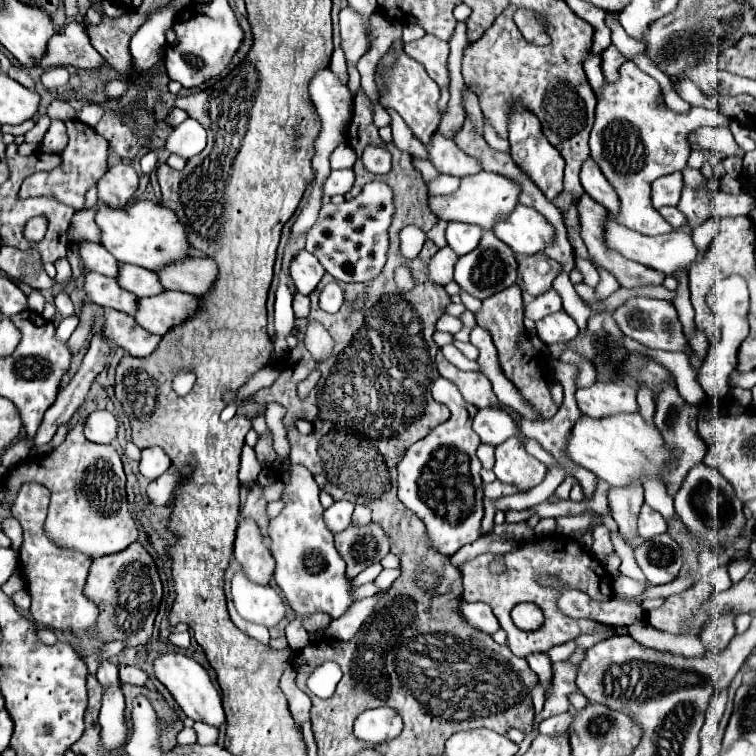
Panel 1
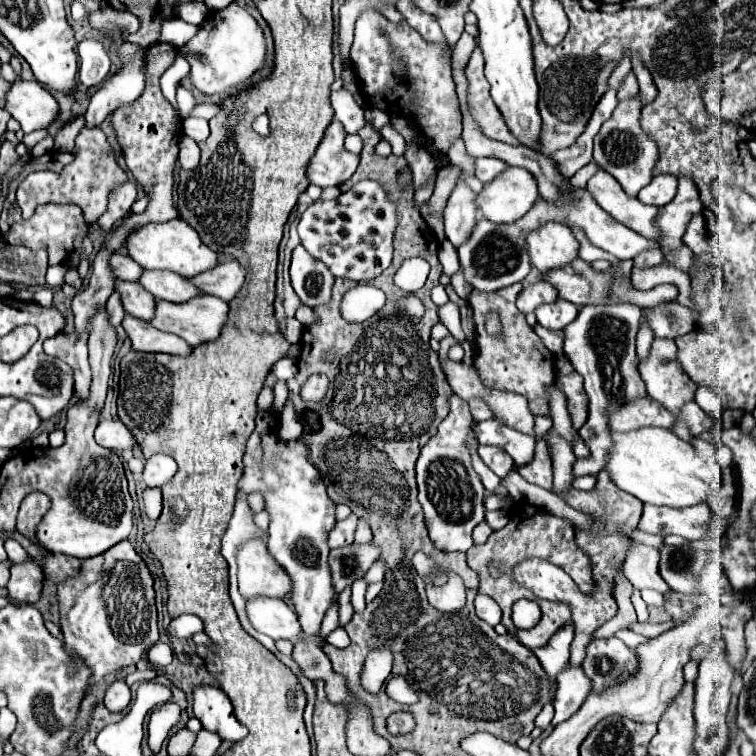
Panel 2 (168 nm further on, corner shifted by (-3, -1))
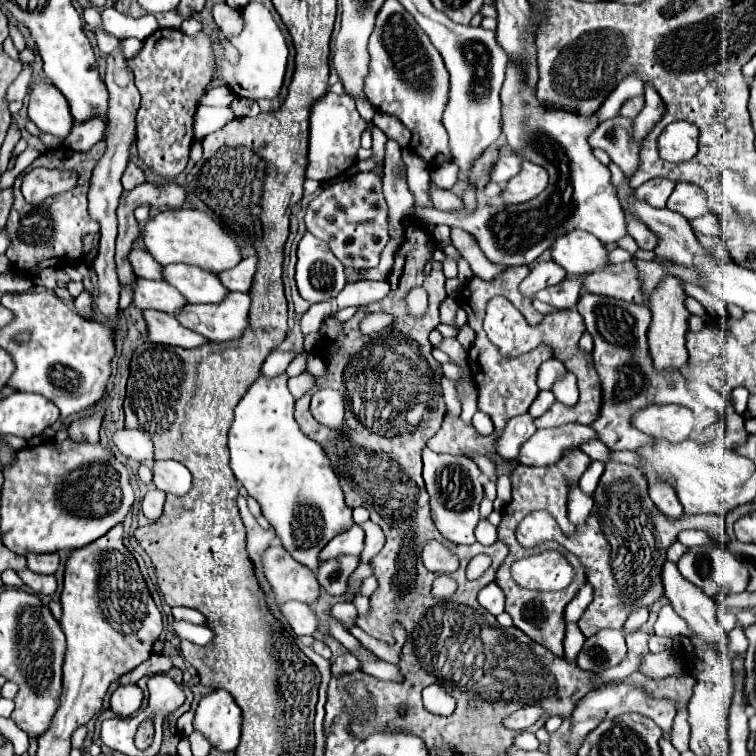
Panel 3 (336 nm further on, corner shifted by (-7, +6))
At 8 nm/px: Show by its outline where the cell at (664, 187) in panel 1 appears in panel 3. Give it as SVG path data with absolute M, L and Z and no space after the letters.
M652 178L650 182L644 182L642 186L636 188L636 196L648 204L652 204L654 208L662 208L666 206L668 196L674 192L676 184L672 180L666 178Z

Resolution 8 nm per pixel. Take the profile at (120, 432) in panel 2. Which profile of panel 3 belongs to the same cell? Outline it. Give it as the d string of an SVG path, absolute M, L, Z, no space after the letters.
M122 428L116 430L112 436L112 442L118 446L118 450L128 456L130 460L136 462L146 462L154 458L152 452L152 440L146 432L142 430L130 430L130 428Z

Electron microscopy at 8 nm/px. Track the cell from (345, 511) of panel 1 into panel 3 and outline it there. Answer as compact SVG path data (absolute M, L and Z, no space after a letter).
M352 524L352 528L348 528L346 532L334 536L320 552L320 560L328 560L328 558L338 558L342 554L356 554L360 556L362 552L362 542L364 542L364 532L358 524Z

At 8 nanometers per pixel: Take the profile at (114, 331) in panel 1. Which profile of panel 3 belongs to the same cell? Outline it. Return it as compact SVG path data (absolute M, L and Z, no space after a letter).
M144 310L142 316L148 326L148 340L154 344L198 348L208 342L204 336L178 324L174 314L166 314L166 312L158 312L158 310Z

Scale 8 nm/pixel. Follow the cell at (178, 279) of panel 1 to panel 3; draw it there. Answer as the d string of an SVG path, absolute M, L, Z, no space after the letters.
M248 256L244 258L236 268L230 268L222 274L218 274L218 278L222 280L222 284L228 290L236 290L236 292L248 292L252 286L252 276L256 272L256 256Z

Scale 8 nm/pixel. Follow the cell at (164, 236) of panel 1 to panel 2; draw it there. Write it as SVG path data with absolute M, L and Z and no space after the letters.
M176 217L166 223L148 223L140 231L132 233L126 241L128 255L136 259L144 269L168 269L182 277L196 277L218 265L218 253L202 243L198 231L184 219Z

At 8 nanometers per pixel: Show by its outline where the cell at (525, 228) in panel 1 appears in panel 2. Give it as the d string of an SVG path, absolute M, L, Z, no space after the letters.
M546 223L546 227L540 227L528 235L528 251L532 265L542 273L548 273L578 259L580 243L570 227L562 227L560 223Z

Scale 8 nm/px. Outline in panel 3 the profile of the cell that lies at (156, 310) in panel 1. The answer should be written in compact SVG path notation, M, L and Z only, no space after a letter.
M228 292L222 304L186 304L174 316L176 320L206 336L212 342L234 340L248 326L250 296L242 292Z

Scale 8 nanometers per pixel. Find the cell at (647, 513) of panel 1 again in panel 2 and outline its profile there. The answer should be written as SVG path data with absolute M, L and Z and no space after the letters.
M706 503L672 511L668 507L644 505L638 529L654 535L680 535L684 539L700 539L712 513Z

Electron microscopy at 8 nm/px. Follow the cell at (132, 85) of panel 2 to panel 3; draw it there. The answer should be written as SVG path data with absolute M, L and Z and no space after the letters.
M100 116L90 118L82 124L74 124L70 134L64 138L64 144L70 146L72 150L78 150L78 152L90 150L96 142L100 142L104 138L104 128L106 128L106 124Z

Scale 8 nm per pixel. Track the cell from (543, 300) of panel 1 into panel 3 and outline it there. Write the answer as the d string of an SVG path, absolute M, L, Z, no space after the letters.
M552 260L540 262L540 264L536 264L536 266L530 270L530 274L522 280L520 292L522 292L522 296L532 298L536 292L540 292L540 290L544 290L544 288L548 288L548 286L560 284L564 278L566 278L566 272L564 272L562 266L554 264Z

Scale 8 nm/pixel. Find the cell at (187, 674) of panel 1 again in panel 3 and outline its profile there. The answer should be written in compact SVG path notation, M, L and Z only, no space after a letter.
M212 690L196 708L194 728L218 750L232 752L240 742L242 710L226 690Z

